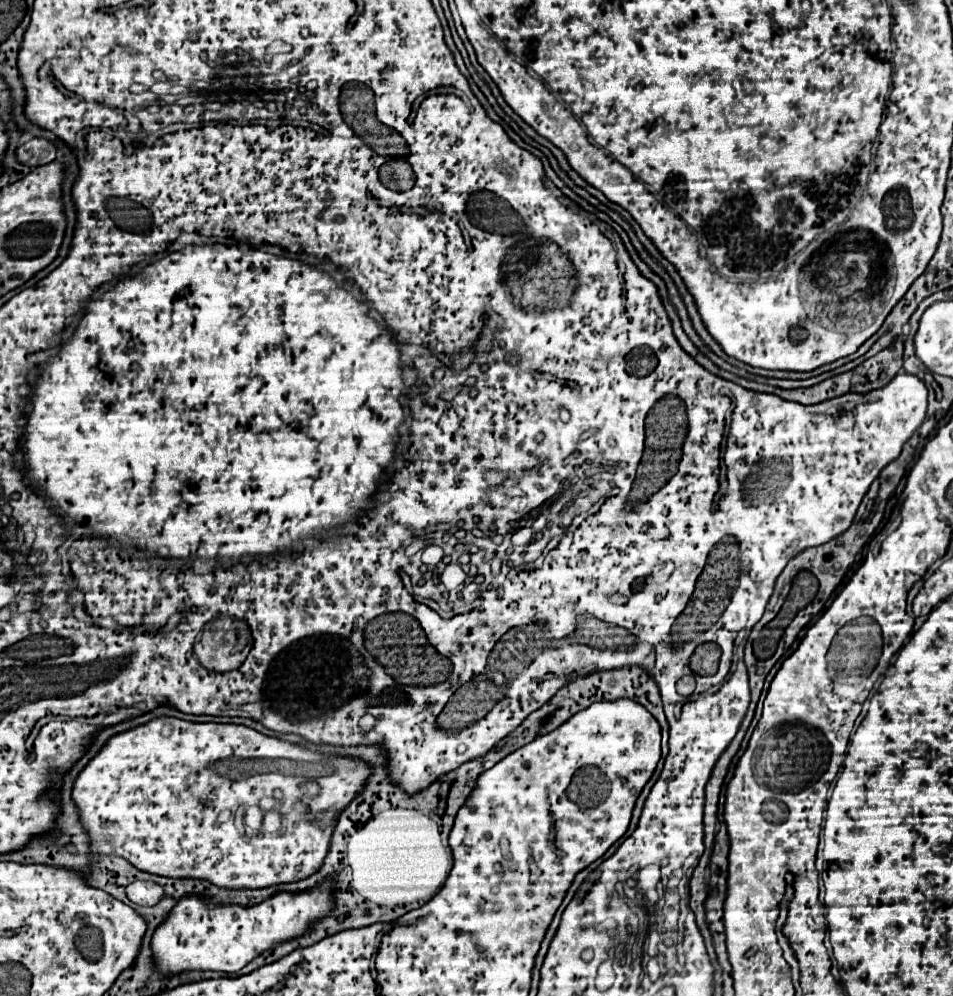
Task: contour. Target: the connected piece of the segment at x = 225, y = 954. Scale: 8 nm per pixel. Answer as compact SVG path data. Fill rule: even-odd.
M313 890L313 894L289 894L281 892L253 910L241 910L241 906L209 906L201 898L183 898L173 914L155 930L151 948L157 970L163 974L185 970L221 970L239 972L257 954L265 952L285 938L297 938L309 930L311 922L329 912L329 894L325 890Z

